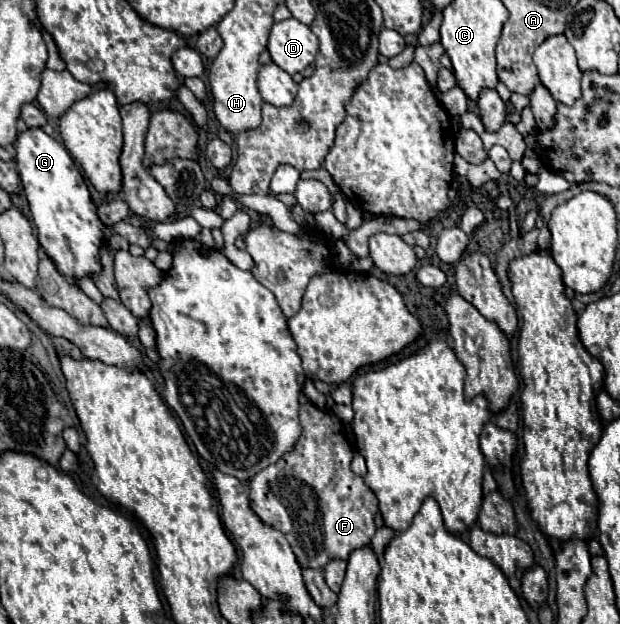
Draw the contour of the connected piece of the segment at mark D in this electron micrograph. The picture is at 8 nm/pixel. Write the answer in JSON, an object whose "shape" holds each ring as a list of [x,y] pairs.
{"shape":[[[291,17],[273,25],[267,49],[271,61],[289,75],[293,75],[315,61],[319,41],[307,25]]]}

